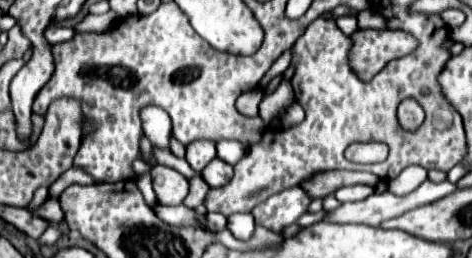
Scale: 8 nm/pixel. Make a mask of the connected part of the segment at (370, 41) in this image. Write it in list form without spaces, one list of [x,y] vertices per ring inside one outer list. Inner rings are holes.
[[[355,30],[351,40],[349,66],[365,82],[380,72],[389,60],[407,56],[417,48],[417,40],[401,30]]]

